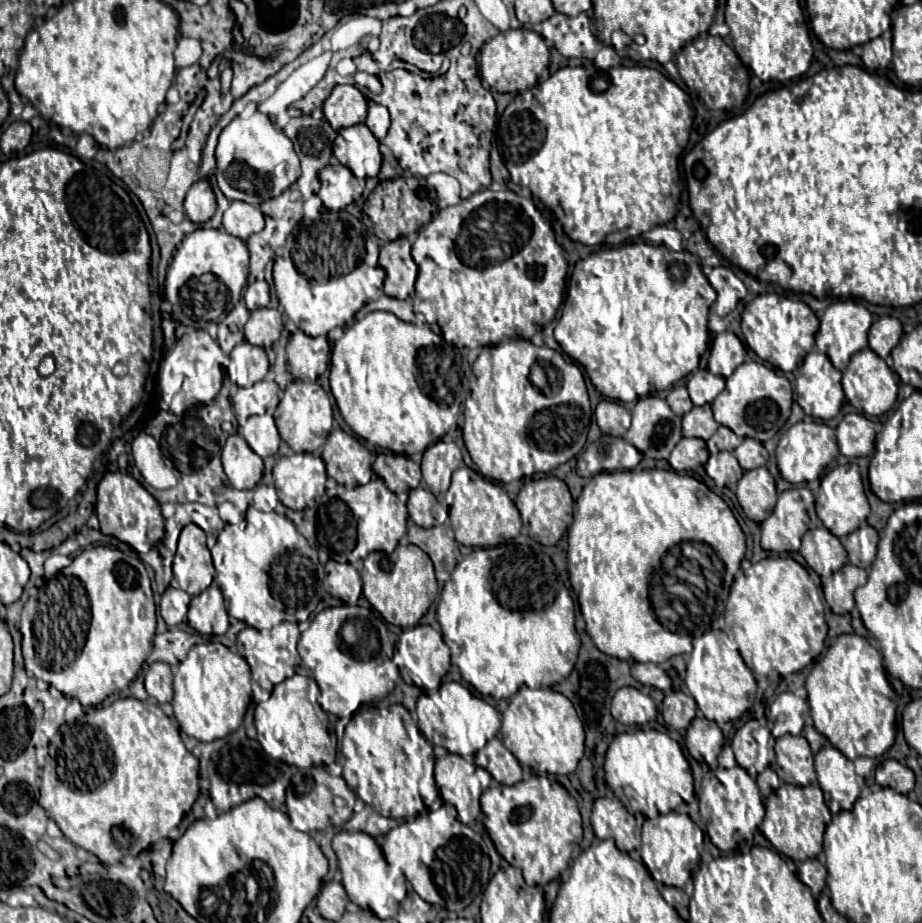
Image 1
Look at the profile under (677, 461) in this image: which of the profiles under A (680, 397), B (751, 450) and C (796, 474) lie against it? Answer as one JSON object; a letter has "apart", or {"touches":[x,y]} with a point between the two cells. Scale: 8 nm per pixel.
{"A":"apart","B":"apart","C":"apart"}

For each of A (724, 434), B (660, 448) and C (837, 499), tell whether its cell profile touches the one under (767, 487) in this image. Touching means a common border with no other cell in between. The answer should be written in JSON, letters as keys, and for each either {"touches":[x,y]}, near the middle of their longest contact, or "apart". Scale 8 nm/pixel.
{"A":"apart","B":"apart","C":"apart"}

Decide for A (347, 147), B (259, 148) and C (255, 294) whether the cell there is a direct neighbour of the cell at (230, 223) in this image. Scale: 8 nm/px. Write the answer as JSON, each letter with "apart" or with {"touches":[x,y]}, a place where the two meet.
{"A":"apart","B":{"touches":[245,202]},"C":"apart"}

